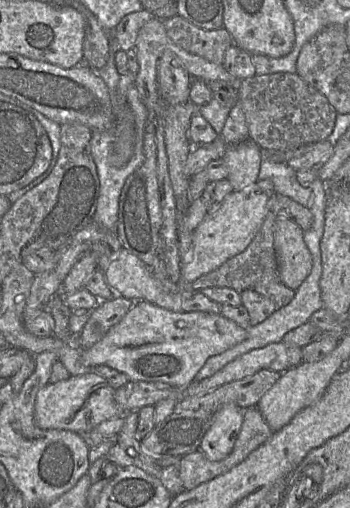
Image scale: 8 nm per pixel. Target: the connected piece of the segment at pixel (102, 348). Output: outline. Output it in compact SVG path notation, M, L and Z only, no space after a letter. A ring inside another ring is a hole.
M134 301L126 315L114 325L103 339L92 347L81 350L86 366L106 365L128 376L133 381L164 382L175 387L186 387L195 381L196 374L211 356L221 354L247 338L247 330L221 314L206 312L172 312L148 301Z

